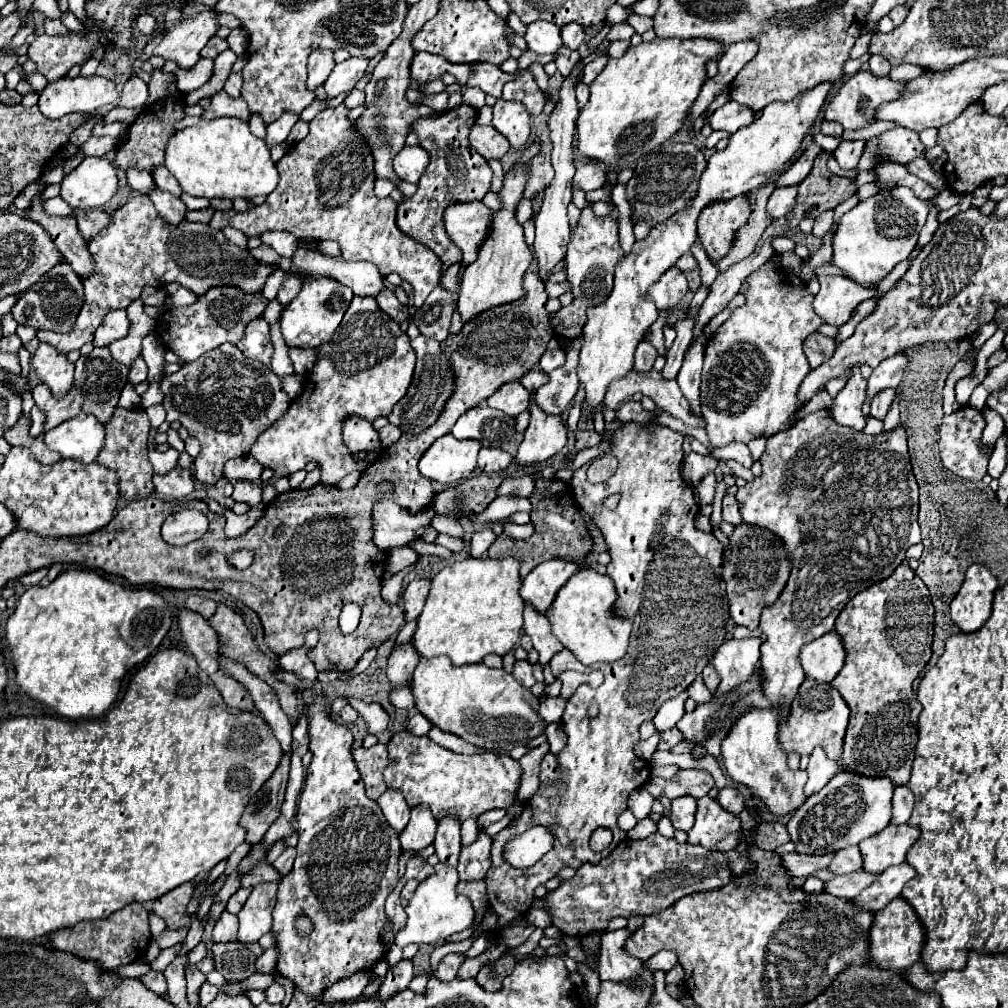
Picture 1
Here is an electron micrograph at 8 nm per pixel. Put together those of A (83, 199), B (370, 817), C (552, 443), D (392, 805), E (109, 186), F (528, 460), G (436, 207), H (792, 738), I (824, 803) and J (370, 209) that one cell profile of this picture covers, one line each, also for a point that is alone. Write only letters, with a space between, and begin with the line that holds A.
A E
B
C F
D
G
H
I
J

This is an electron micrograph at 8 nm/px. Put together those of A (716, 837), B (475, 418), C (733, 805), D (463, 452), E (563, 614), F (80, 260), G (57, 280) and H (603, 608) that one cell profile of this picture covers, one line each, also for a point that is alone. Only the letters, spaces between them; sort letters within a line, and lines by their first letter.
A
B
C
D
E H
F
G

